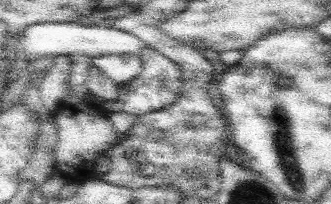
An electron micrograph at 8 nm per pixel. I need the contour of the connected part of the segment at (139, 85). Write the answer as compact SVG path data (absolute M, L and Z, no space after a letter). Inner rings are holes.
M147 46L140 54L143 70L133 81L121 84L118 87L117 100L123 103L123 111L131 115L145 115L152 111L162 110L164 107L170 106L177 101L180 96L183 78L183 71L177 63L163 55L155 48Z

